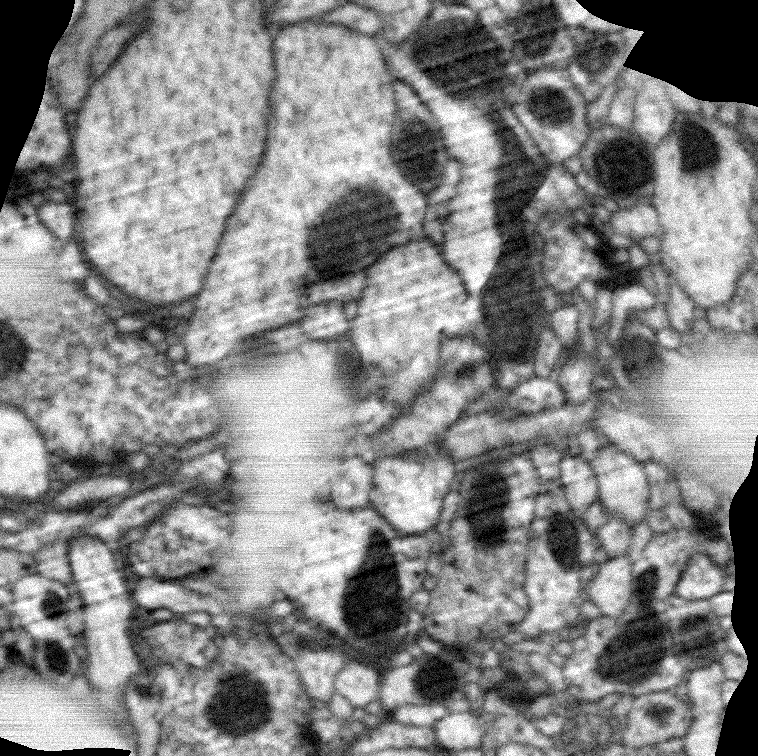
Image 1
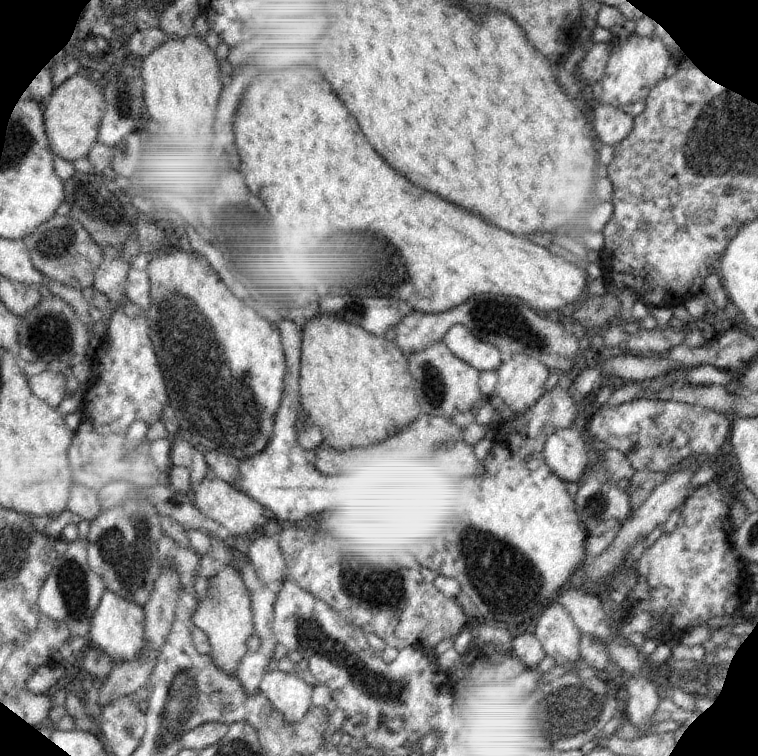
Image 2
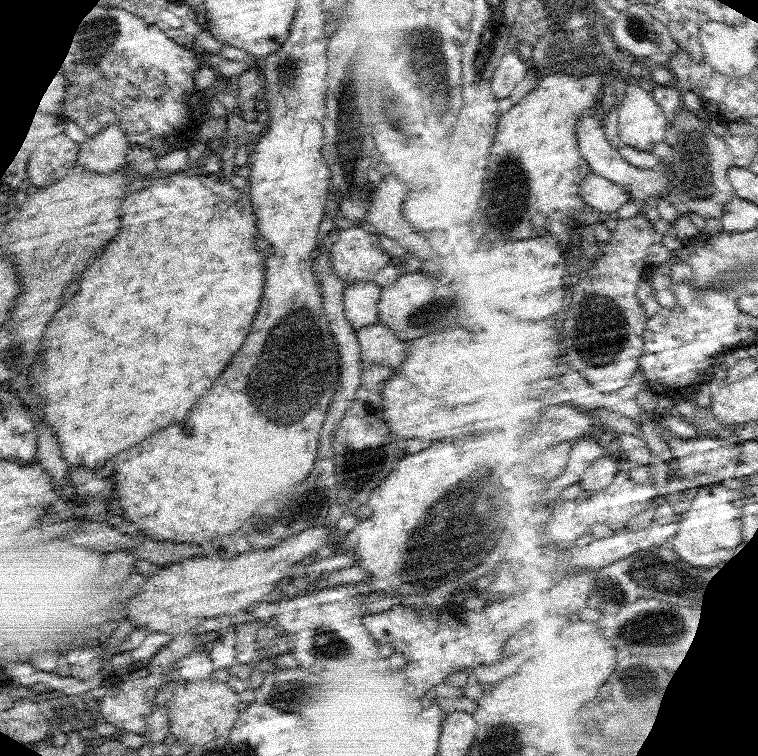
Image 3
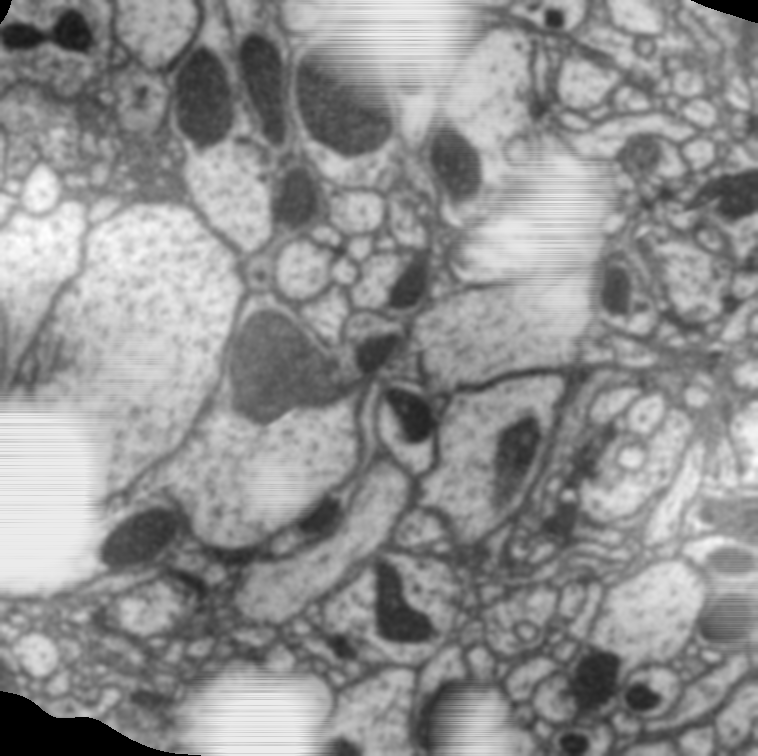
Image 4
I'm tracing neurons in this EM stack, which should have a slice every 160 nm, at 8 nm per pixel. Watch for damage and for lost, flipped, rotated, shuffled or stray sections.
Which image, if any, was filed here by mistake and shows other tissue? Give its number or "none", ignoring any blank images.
none

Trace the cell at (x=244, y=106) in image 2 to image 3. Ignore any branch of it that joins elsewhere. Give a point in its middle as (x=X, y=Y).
(x=255, y=430)

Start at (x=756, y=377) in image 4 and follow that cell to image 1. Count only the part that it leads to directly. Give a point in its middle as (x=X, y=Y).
(x=623, y=488)

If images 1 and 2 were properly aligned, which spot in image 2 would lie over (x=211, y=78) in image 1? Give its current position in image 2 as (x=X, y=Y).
(x=375, y=44)

